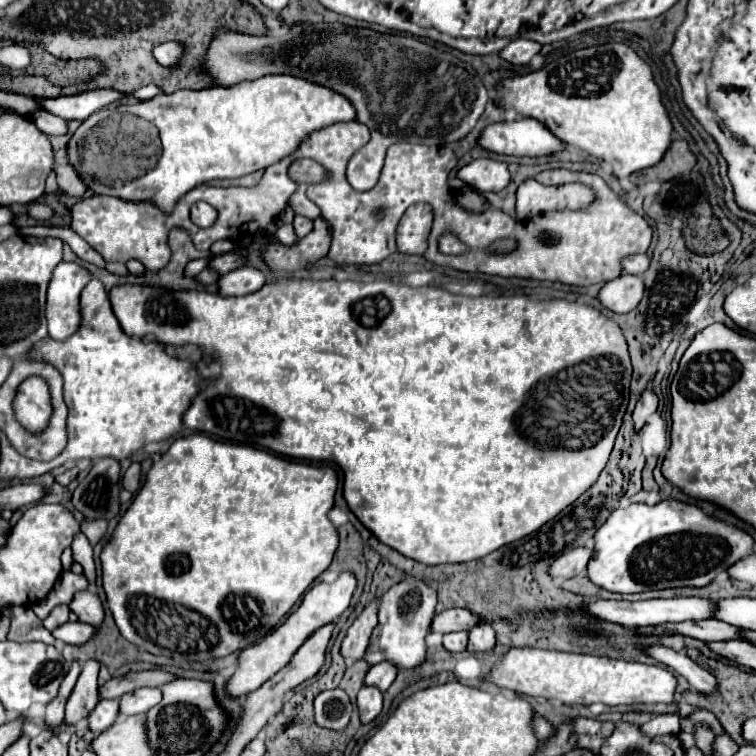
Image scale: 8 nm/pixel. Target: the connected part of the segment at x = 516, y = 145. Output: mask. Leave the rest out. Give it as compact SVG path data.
M517 118L513 122L497 122L489 124L477 144L495 154L503 156L551 156L563 150L561 140L539 120L533 118Z

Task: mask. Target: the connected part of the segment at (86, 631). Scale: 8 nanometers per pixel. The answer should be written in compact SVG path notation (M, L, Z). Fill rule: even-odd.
M65 622L63 626L55 628L51 634L57 638L59 644L85 644L97 630L85 622Z

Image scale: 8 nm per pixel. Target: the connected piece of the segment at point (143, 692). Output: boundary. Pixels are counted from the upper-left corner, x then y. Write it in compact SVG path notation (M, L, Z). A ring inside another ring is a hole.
M139 688L125 696L121 696L121 714L133 716L141 712L149 712L149 708L157 706L161 702L163 692L159 688Z

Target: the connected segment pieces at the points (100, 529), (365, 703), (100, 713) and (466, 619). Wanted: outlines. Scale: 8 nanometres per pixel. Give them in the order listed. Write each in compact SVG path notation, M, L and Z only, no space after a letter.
M83 520L81 522L81 532L89 538L91 546L95 546L103 538L105 530L107 530L107 522L105 520Z
M363 686L359 690L359 694L357 694L357 708L359 708L361 724L369 724L369 722L373 722L379 716L381 702L383 702L383 696L381 696L381 692L377 692L377 688Z
M99 700L99 704L93 710L93 716L89 716L89 728L99 734L111 728L117 722L119 716L119 700Z
M449 608L449 610L443 610L439 612L435 618L433 618L433 624L431 624L431 630L433 632L459 632L459 630L471 630L473 624L479 624L479 622L485 622L481 616L473 614L471 610L467 608Z

